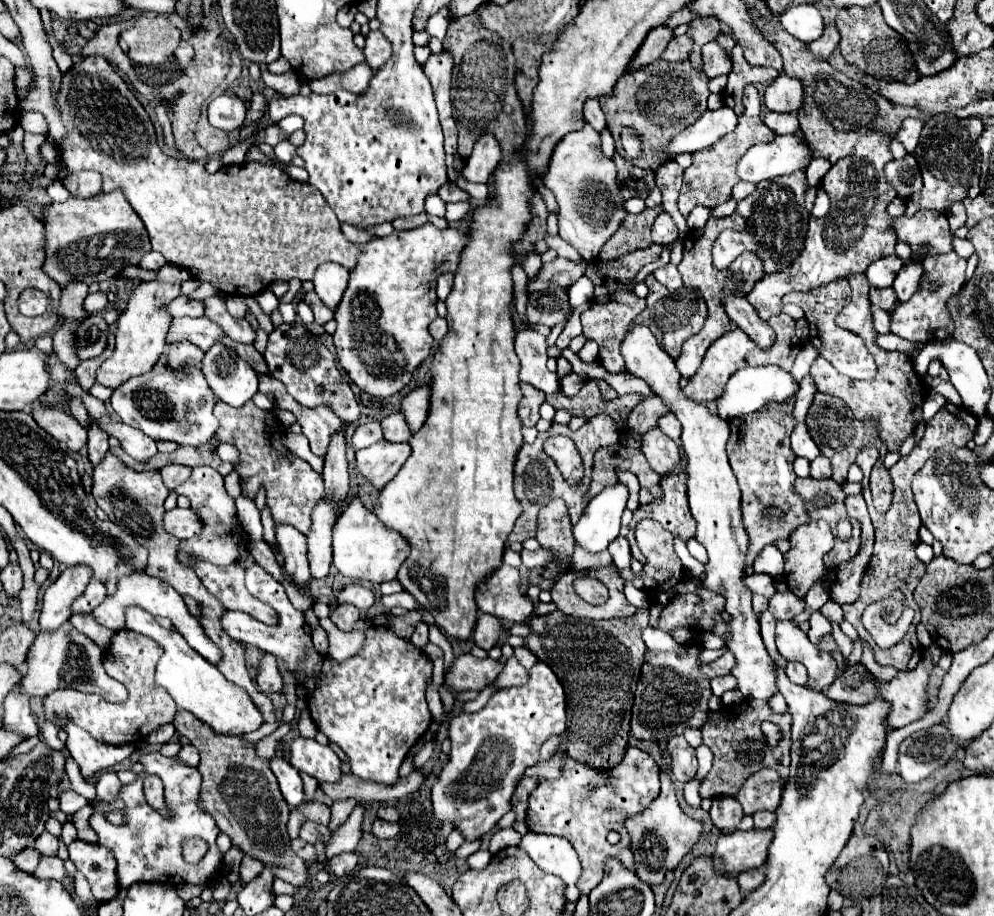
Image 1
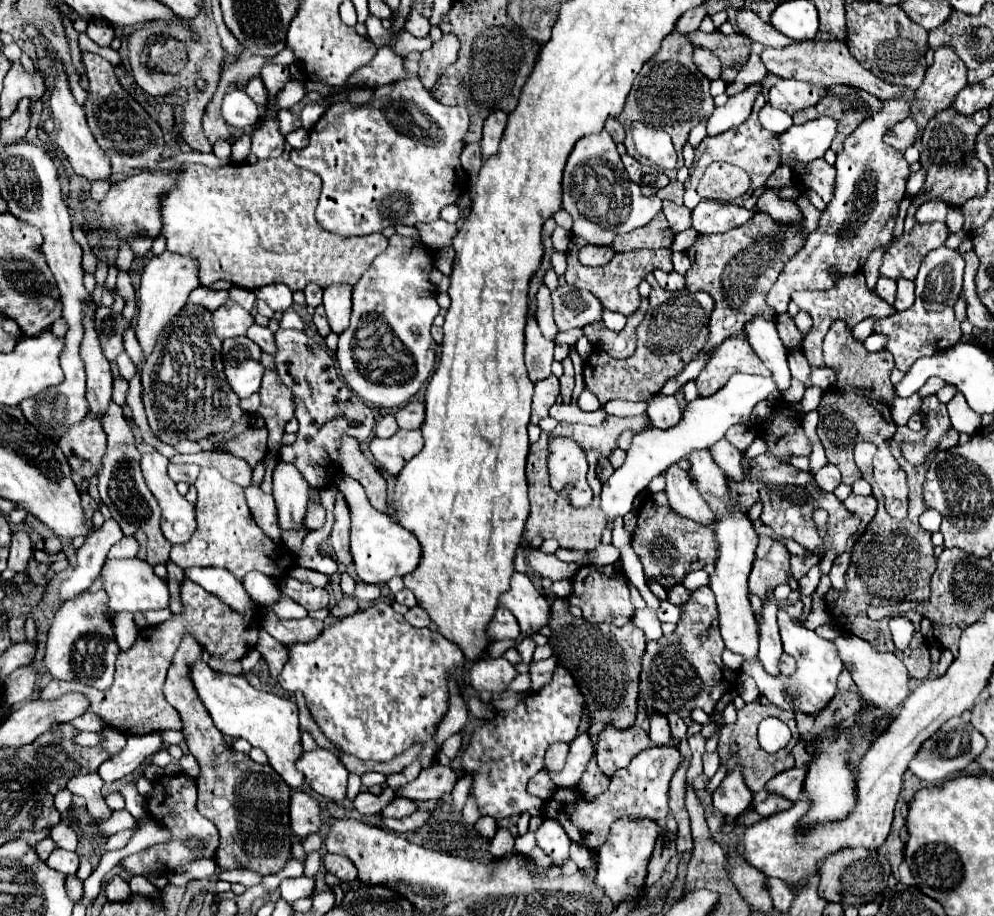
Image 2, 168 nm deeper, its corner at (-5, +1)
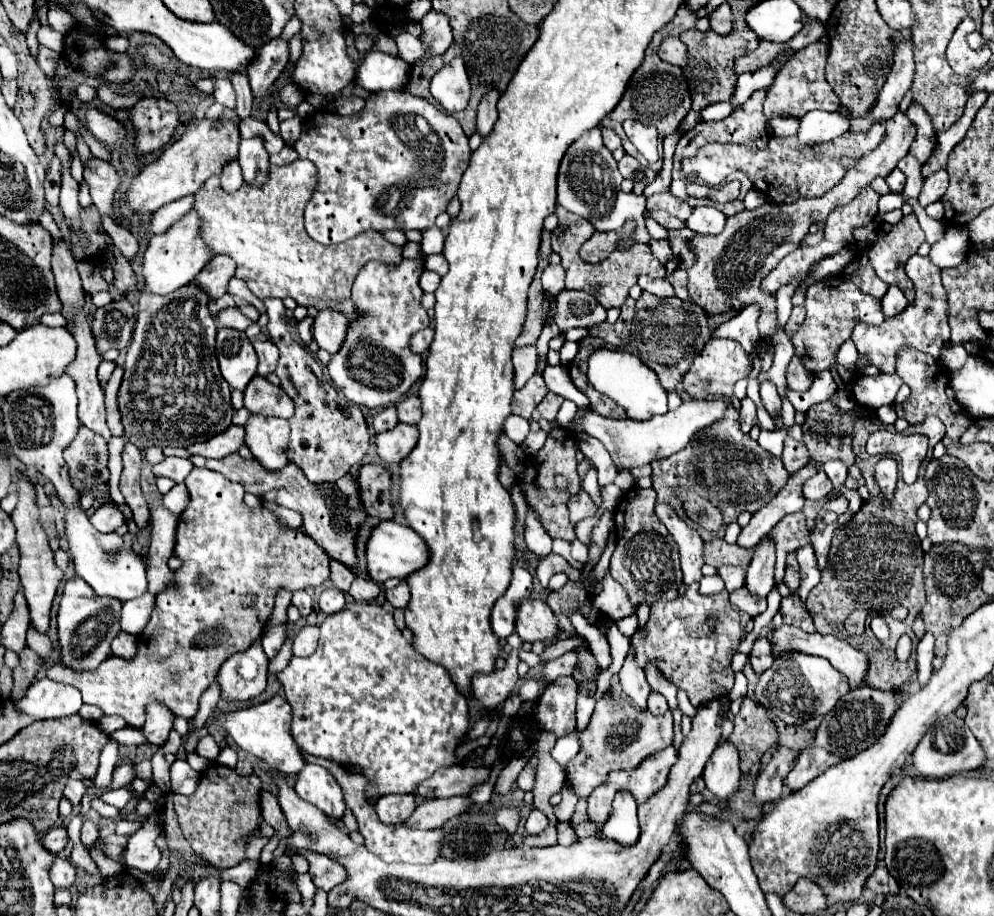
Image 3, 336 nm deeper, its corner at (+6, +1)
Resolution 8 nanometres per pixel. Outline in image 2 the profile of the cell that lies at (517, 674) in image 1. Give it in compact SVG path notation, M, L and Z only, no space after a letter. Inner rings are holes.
M551 657L551 659L545 659L545 661L537 661L537 663L531 663L529 665L529 679L531 679L531 689L537 689L543 687L543 683L547 679L551 679L551 671L557 667L557 661Z

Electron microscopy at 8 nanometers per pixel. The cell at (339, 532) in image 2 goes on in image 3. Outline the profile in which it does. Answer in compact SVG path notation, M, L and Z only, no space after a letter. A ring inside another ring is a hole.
M330 561L330 579L332 579L332 583L334 583L336 589L340 589L340 591L346 593L348 587L350 587L350 583L354 581L354 573L348 567L344 567L342 563Z

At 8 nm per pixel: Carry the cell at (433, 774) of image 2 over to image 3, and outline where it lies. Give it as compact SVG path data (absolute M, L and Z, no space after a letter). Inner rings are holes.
M456 765L456 767L436 771L436 775L432 775L432 779L426 779L416 789L416 795L426 797L426 799L470 795L470 791L474 787L488 783L488 779L490 779L490 769L484 765L478 765L478 767Z

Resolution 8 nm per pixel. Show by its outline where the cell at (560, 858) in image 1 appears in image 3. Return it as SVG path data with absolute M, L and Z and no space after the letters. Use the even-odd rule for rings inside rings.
M532 809L530 815L528 815L528 819L526 819L526 831L528 831L530 835L536 835L536 833L540 833L542 829L546 829L546 825L548 825L548 817L546 817L542 811Z

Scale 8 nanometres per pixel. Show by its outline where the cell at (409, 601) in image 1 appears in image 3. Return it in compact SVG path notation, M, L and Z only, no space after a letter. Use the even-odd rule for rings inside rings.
M400 581L394 589L388 589L386 591L386 599L394 607L398 607L398 609L406 609L406 605L410 601L410 587L408 587L408 583L406 581Z

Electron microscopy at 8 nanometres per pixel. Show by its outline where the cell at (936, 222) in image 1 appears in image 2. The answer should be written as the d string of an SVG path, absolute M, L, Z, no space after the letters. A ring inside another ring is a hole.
M927 201L923 203L915 213L915 223L933 223L933 221L945 221L947 217L947 203L943 201Z

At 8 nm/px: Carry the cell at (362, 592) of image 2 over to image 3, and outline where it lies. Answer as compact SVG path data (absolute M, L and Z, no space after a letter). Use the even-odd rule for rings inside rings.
M358 577L358 579L352 581L352 587L350 587L348 595L354 601L372 601L372 599L376 599L380 595L380 587L372 579L360 579Z

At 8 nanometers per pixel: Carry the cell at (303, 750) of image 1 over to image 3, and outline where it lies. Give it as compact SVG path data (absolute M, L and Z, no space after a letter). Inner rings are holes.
M306 763L304 769L298 773L294 789L300 799L318 807L326 817L334 821L344 817L346 803L344 803L342 789L324 767Z

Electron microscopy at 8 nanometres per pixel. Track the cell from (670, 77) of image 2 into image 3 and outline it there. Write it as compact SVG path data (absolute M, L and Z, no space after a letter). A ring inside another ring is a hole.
M682 5L674 19L670 23L666 23L660 31L656 31L656 35L652 37L648 49L646 49L646 57L642 61L642 65L634 71L632 75L632 81L626 89L626 93L622 95L620 103L614 107L614 111L608 113L608 117L602 121L602 127L608 127L608 129L614 129L622 141L624 141L624 149L628 153L628 137L624 135L622 131L622 121L626 119L640 119L642 123L652 123L656 125L658 133L660 133L660 139L664 139L666 135L674 133L682 121L682 117L686 117L688 109L690 109L690 91L688 91L688 83L684 83L684 77L682 77L682 69L680 67L672 67L668 63L664 63L660 57L658 57L658 47L660 43L666 39L666 37L678 37L682 31L690 29L696 25L696 13L692 13L686 5Z

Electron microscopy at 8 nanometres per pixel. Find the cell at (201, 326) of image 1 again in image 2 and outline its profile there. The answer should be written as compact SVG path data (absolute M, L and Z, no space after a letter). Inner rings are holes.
M227 299L227 303L221 305L213 313L213 329L221 341L225 341L229 337L245 335L245 331L251 323L253 323L251 313L247 313L239 303L235 303L231 299Z

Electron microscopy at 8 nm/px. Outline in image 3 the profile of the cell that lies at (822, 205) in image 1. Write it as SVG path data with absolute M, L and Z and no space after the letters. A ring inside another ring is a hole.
M876 123L864 133L846 133L842 137L836 137L816 147L800 145L796 135L792 137L772 135L764 151L752 151L744 145L734 145L734 143L708 143L700 147L700 151L694 157L682 161L682 175L686 177L686 181L698 181L714 187L726 181L730 173L744 171L748 173L754 187L762 191L772 203L778 205L794 203L796 199L816 197L816 195L824 195L824 191L830 191L830 187L844 177L844 167L840 163L842 157L860 159L862 155L878 147L884 133L886 133L884 125Z

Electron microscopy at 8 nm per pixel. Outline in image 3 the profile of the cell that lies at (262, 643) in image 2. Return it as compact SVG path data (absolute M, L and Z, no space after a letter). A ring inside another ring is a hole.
M286 623L284 625L276 625L276 627L270 627L264 637L262 637L262 647L264 647L264 653L268 655L268 659L272 659L280 647L284 645L286 641L286 635L288 635L288 629L286 629Z

